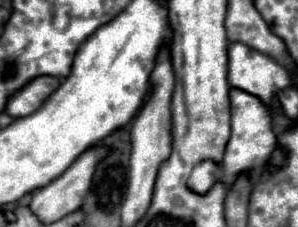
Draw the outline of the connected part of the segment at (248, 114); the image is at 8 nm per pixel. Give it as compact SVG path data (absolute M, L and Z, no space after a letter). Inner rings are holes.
M230 88L230 126L232 134L226 142L226 150L220 162L202 160L192 168L192 174L188 178L188 188L196 194L206 194L216 182L222 182L224 186L232 186L240 174L250 174L252 178L258 178L264 174L270 162L270 156L274 150L278 150L278 138L272 128L272 114L280 112L282 106L278 102L278 96L272 96L272 104L264 104L258 96L252 96L240 88Z

